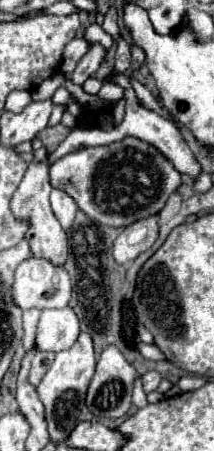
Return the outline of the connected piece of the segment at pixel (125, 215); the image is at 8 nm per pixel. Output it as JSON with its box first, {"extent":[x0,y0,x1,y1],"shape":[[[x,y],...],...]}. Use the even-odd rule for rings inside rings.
{"extent":[50,137,180,227],"shape":[[[126,137],[118,143],[80,149],[58,159],[50,165],[50,185],[66,191],[92,221],[110,227],[126,227],[158,213],[166,199],[178,189],[180,173],[156,147]]]}

